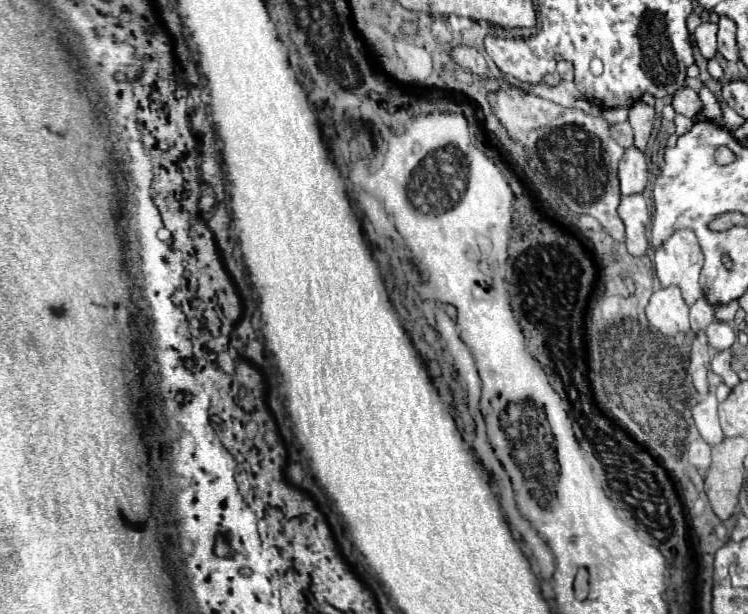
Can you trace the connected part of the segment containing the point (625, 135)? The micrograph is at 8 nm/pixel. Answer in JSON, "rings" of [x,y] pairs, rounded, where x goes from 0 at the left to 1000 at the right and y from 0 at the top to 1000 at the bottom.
{"rings":[[[841,199],[820,202],[820,205],[817,205],[817,221],[820,221],[833,241],[846,238],[846,208],[844,208]]]}

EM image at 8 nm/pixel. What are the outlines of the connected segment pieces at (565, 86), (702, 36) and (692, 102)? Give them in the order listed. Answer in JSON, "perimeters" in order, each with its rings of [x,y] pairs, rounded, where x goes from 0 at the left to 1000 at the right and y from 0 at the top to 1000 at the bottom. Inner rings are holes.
{"perimeters":[[[[750,130],[745,140],[731,140],[731,137],[694,137],[697,143],[715,150],[718,156],[737,163],[742,169],[758,173],[758,176],[774,176],[790,189],[803,189],[806,179],[795,169],[790,169],[785,160],[779,160],[779,153],[771,147],[771,140],[766,134],[755,134]]],[[[945,36],[945,39],[937,39],[937,42],[929,49],[932,78],[934,78],[934,85],[937,85],[945,98],[956,94],[956,88],[959,88],[959,46],[961,46],[959,39]]],[[[908,143],[908,150],[902,150],[900,156],[900,176],[905,186],[913,186],[918,192],[929,192],[937,182],[937,163],[934,153],[924,143]]]]}

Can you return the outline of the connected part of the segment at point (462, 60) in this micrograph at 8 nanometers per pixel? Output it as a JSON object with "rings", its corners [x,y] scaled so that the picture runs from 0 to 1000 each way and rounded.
{"rings":[[[614,75],[603,85],[606,98],[611,104],[616,104],[619,111],[635,117],[635,121],[651,121],[651,101],[648,94],[635,81],[635,78],[622,78],[622,75]]]}

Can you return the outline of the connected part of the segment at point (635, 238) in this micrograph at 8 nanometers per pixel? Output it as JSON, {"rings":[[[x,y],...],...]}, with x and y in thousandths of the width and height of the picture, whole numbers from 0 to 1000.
{"rings":[[[860,316],[833,319],[830,336],[828,336],[828,352],[838,371],[838,391],[836,391],[838,407],[846,417],[860,417],[868,404],[862,378],[865,378],[868,358],[870,358],[862,319]]]}

